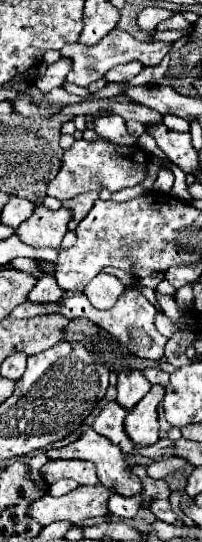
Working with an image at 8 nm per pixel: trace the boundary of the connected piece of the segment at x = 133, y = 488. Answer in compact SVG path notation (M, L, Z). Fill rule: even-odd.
M88 428L78 442L72 442L72 444L68 444L64 448L50 448L46 452L46 456L48 456L48 460L88 460L88 462L94 462L98 478L106 488L118 492L124 498L142 494L142 480L136 474L130 474L130 466L128 466L124 454L122 454L122 450L118 446L114 446L108 438L102 438L92 428Z

